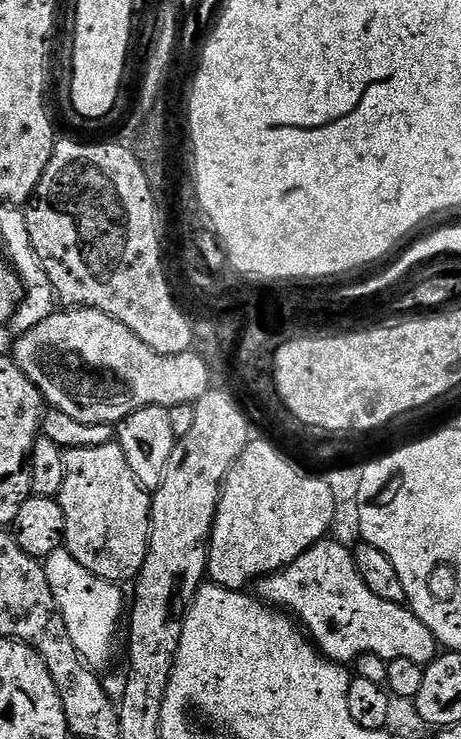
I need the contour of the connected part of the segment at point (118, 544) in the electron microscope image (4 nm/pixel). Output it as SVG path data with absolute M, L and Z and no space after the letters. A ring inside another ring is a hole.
M113 442L106 446L83 447L82 450L65 448L64 465L66 478L62 478L62 490L58 499L62 514L66 514L64 542L69 554L74 562L78 562L78 566L86 566L90 574L109 580L111 584L124 586L127 585L127 580L128 583L135 581L146 562L150 546L152 498L140 485L138 478L134 478L134 473L126 462L126 454L122 454L122 446Z

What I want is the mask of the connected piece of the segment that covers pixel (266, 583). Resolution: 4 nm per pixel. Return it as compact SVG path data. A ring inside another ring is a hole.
M325 538L306 550L284 571L263 577L258 584L259 599L291 613L322 655L338 664L351 665L365 654L387 661L410 658L410 662L431 664L438 655L434 634L411 608L386 602L366 590L366 582L362 582L352 557L353 549L332 539Z

